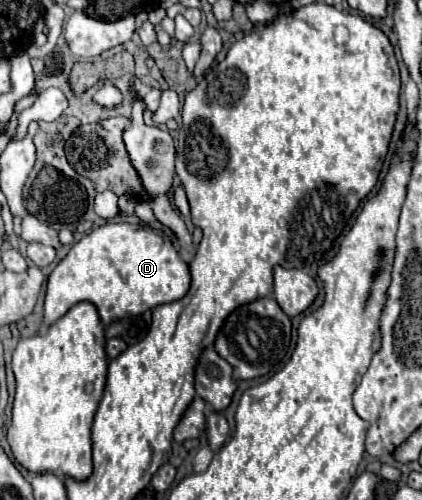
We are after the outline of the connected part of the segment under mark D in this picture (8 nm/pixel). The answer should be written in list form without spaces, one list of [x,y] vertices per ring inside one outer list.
[[[108,222],[86,234],[82,240],[72,244],[66,258],[52,270],[48,276],[46,300],[44,300],[44,322],[52,324],[62,314],[66,314],[74,304],[88,300],[98,308],[102,322],[108,326],[114,320],[142,314],[158,304],[180,300],[190,288],[190,270],[188,264],[182,260],[180,252],[176,250],[170,238],[164,238],[160,230],[150,226],[134,226],[128,222]]]

